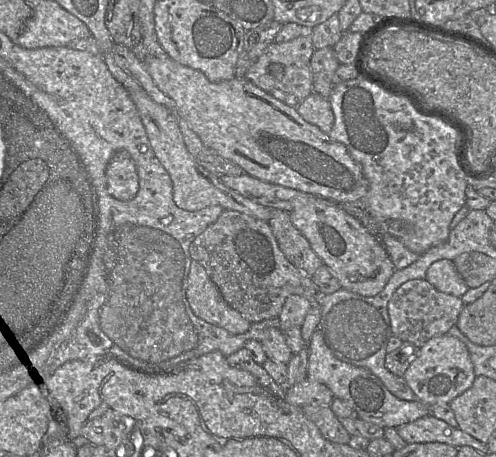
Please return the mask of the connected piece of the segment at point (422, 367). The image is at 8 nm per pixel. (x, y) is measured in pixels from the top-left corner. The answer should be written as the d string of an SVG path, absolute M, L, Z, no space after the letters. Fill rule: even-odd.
M447 333L430 338L418 348L403 377L416 395L416 400L430 406L437 403L449 404L472 386L475 374L466 345Z

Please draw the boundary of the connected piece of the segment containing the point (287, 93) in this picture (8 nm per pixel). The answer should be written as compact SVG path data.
M311 31L287 41L273 42L263 51L257 61L249 68L245 78L283 103L297 107L313 93L310 60L314 52Z

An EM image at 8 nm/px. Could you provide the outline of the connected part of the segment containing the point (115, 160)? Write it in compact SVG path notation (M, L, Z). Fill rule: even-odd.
M127 151L116 152L106 167L107 191L114 198L128 201L139 190L136 165Z

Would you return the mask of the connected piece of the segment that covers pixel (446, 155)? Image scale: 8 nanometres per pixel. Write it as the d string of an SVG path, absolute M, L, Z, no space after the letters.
M359 75L356 79L335 85L328 100L334 114L334 124L327 135L344 144L360 166L368 184L362 201L365 209L377 219L403 221L404 232L396 238L417 255L445 242L453 217L465 206L468 186L468 177L456 161L460 141L457 132L437 118L418 113L407 99Z

